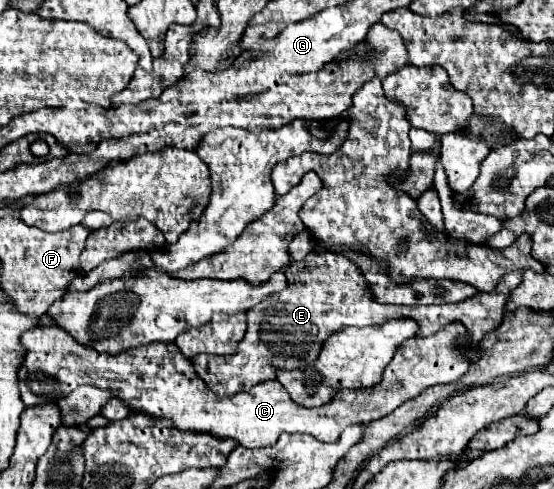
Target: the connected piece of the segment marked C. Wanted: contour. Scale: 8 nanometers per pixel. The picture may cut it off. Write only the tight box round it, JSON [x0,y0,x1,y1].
[17,322,477,448]

